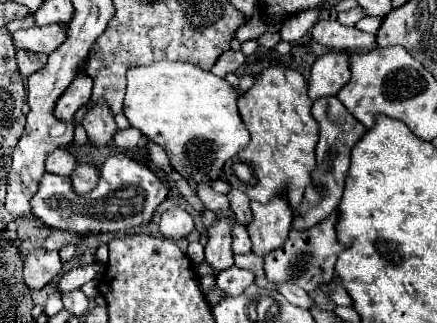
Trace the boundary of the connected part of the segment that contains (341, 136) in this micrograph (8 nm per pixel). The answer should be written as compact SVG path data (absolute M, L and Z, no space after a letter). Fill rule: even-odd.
M324 97L320 101L316 101L312 107L312 117L320 125L320 141L316 145L318 163L310 175L312 183L304 191L302 205L296 209L298 215L294 215L294 221L292 221L292 229L296 229L296 231L306 231L336 211L336 207L342 199L344 179L346 179L346 173L350 167L350 151L366 133L366 127L362 123L358 123L336 97Z

